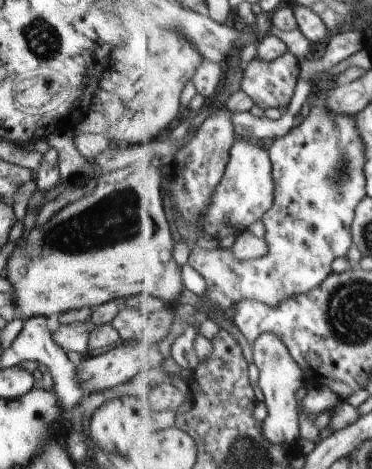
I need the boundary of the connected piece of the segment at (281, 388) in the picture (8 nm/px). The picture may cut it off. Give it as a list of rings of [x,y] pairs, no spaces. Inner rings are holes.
[[[269,332],[263,334],[254,345],[253,365],[260,370],[259,385],[264,392],[266,406],[268,407],[268,417],[265,419],[265,436],[272,443],[281,443],[289,446],[298,443],[301,432],[301,402],[298,399],[299,390],[305,385],[305,374],[303,367],[293,358],[289,346],[275,334]]]

